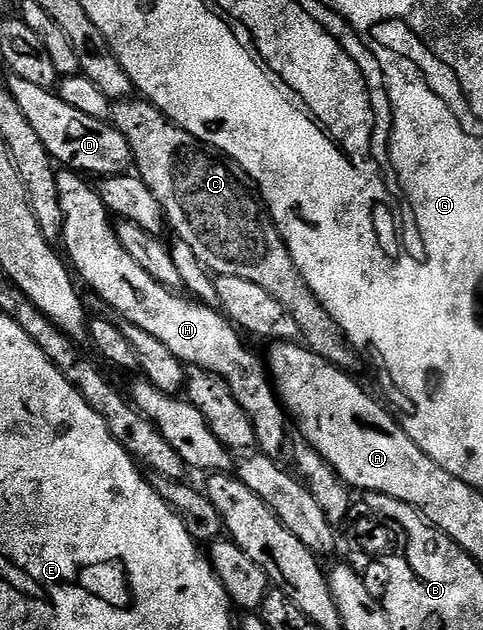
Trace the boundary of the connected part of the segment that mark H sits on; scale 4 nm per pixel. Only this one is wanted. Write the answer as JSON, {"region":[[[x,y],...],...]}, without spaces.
{"region":[[[59,171],[56,172],[55,178],[61,199],[61,211],[63,212],[61,245],[67,248],[66,260],[73,266],[74,272],[78,274],[81,281],[81,276],[83,276],[84,283],[92,285],[99,292],[100,299],[105,304],[112,305],[124,317],[122,320],[126,324],[141,327],[141,331],[149,331],[149,335],[161,339],[161,343],[165,343],[165,347],[169,347],[169,351],[173,351],[173,355],[178,361],[182,361],[184,366],[196,365],[205,371],[217,374],[229,387],[229,391],[233,391],[237,403],[241,403],[241,407],[245,407],[245,411],[253,423],[258,452],[271,457],[274,461],[282,462],[283,456],[286,453],[288,456],[289,453],[289,445],[287,449],[287,421],[289,422],[289,417],[271,384],[264,362],[260,358],[258,361],[247,350],[246,343],[242,341],[244,338],[241,336],[240,330],[232,325],[218,308],[205,305],[190,296],[180,295],[176,290],[167,289],[161,283],[157,283],[157,279],[153,279],[153,275],[149,275],[149,271],[145,271],[145,267],[141,267],[141,263],[137,263],[137,259],[133,259],[133,255],[129,255],[129,251],[125,251],[125,247],[121,247],[115,234],[112,214],[108,213],[106,207],[103,206],[103,200],[99,198],[98,192],[92,186],[90,189],[83,182],[86,180],[80,174],[74,171]]]}

